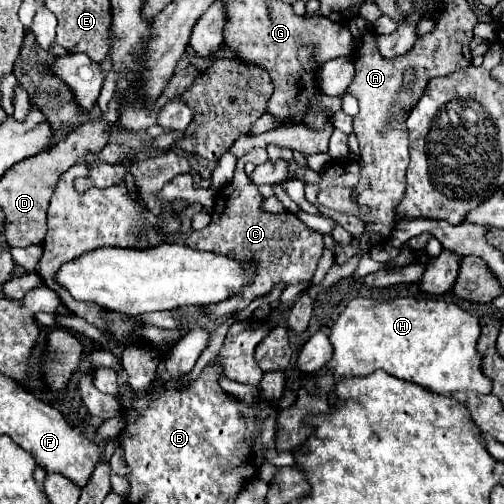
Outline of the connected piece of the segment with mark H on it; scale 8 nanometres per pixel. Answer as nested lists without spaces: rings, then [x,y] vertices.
[[[353,298],[331,324],[333,358],[325,368],[333,372],[335,380],[385,370],[437,394],[489,394],[491,380],[481,372],[481,352],[477,350],[479,334],[479,318],[443,298]]]

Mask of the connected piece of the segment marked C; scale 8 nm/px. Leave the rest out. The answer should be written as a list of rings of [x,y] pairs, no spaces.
[[[247,154],[241,160],[237,160],[233,180],[227,186],[217,190],[211,224],[199,232],[193,232],[185,242],[187,246],[195,250],[235,256],[239,260],[255,260],[259,264],[257,276],[251,286],[247,286],[241,294],[235,294],[225,302],[205,308],[205,312],[213,318],[233,314],[233,312],[247,308],[255,298],[269,294],[277,282],[285,282],[285,284],[309,282],[317,270],[319,258],[323,256],[325,246],[323,246],[323,236],[319,232],[305,226],[293,214],[273,214],[273,212],[263,210],[265,198],[261,196],[259,188],[255,188],[255,184],[247,178],[245,164],[251,162],[259,166],[267,160],[269,160],[267,154]]]

